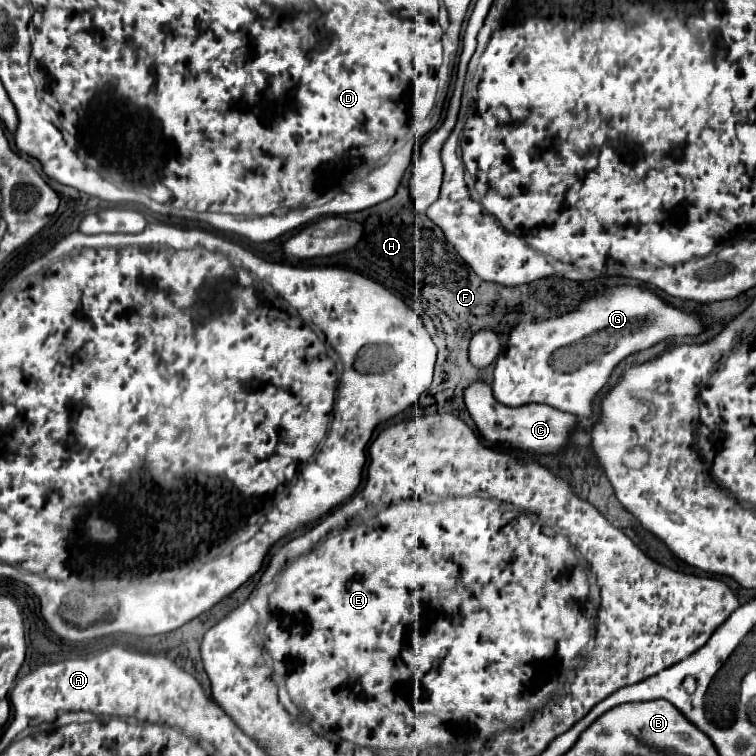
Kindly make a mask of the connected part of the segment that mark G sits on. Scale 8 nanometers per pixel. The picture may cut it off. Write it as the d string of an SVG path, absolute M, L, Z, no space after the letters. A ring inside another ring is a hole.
M616 286L602 296L584 300L576 312L562 314L542 322L522 322L510 332L510 340L494 366L494 398L506 406L522 406L530 402L548 404L562 412L570 412L588 418L592 412L594 396L606 386L612 370L632 352L644 350L668 336L694 336L702 332L702 324L696 314L686 314L646 288Z

